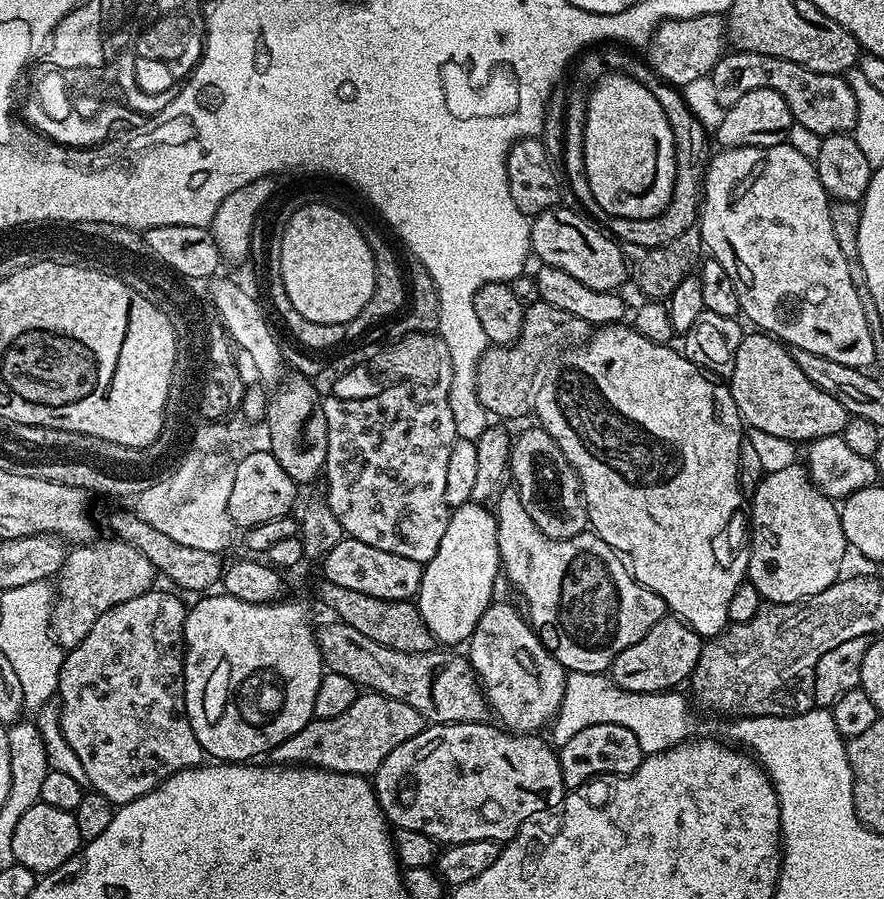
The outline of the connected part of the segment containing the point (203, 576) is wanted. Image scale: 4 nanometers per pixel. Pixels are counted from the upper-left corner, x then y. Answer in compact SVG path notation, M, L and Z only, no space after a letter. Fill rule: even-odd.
M133 509L128 510L116 510L108 518L108 526L113 537L123 541L124 544L134 546L140 553L146 555L146 558L150 559L150 562L162 576L166 576L177 589L184 589L188 592L200 592L196 594L204 594L211 591L211 588L215 583L219 583L219 580L223 577L223 571L225 569L225 563L221 559L223 557L214 551L191 549L190 546L179 545L178 542L174 542L172 538L168 538L166 534L163 534L162 530L157 530L150 523L146 522L139 515L135 513Z

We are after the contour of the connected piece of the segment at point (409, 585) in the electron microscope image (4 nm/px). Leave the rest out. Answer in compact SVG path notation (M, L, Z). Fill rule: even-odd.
M343 538L322 559L323 579L358 590L359 593L373 595L374 598L411 601L420 591L423 567L402 554L390 554L386 550L377 550L351 538Z

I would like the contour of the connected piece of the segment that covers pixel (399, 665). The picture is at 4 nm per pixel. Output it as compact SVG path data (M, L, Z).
M331 623L316 632L327 671L346 674L358 686L367 686L381 696L404 702L433 724L478 724L489 719L488 701L467 655L459 656L456 650L402 653L366 638L353 626Z

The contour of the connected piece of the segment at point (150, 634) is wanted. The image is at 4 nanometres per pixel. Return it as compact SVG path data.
M149 590L143 592L138 598L130 598L130 602L122 602L94 622L90 634L82 638L77 648L71 649L64 657L64 664L60 668L60 687L58 695L60 698L60 725L62 734L66 734L66 742L70 742L70 750L78 754L78 762L82 762L82 770L86 770L88 784L97 792L101 792L114 806L129 804L142 794L158 787L166 778L170 778L175 772L181 772L187 768L199 768L205 763L206 753L204 747L194 738L194 730L190 726L188 716L184 713L184 618L186 615L186 604L183 604L177 593L156 592Z

